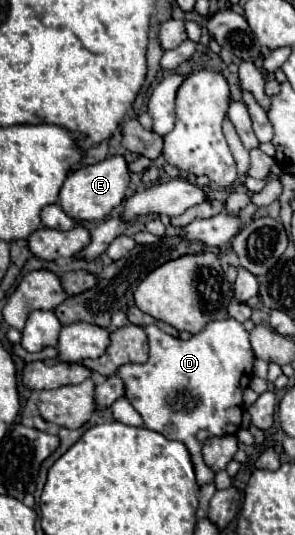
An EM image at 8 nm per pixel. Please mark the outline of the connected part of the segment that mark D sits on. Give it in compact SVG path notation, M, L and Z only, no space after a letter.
M223 319L215 321L215 325L207 325L199 335L193 335L187 341L175 339L167 333L163 333L155 325L145 327L149 337L149 359L143 365L123 365L119 367L117 375L125 383L125 397L135 407L135 411L141 415L143 425L151 431L159 431L167 439L179 439L181 443L187 443L187 449L191 451L191 459L195 463L197 471L197 483L199 487L213 483L215 473L203 463L201 457L201 441L197 439L199 431L207 431L209 435L233 435L241 427L241 413L243 413L243 401L241 395L245 387L251 381L253 375L253 361L255 353L249 345L249 333L237 319Z

